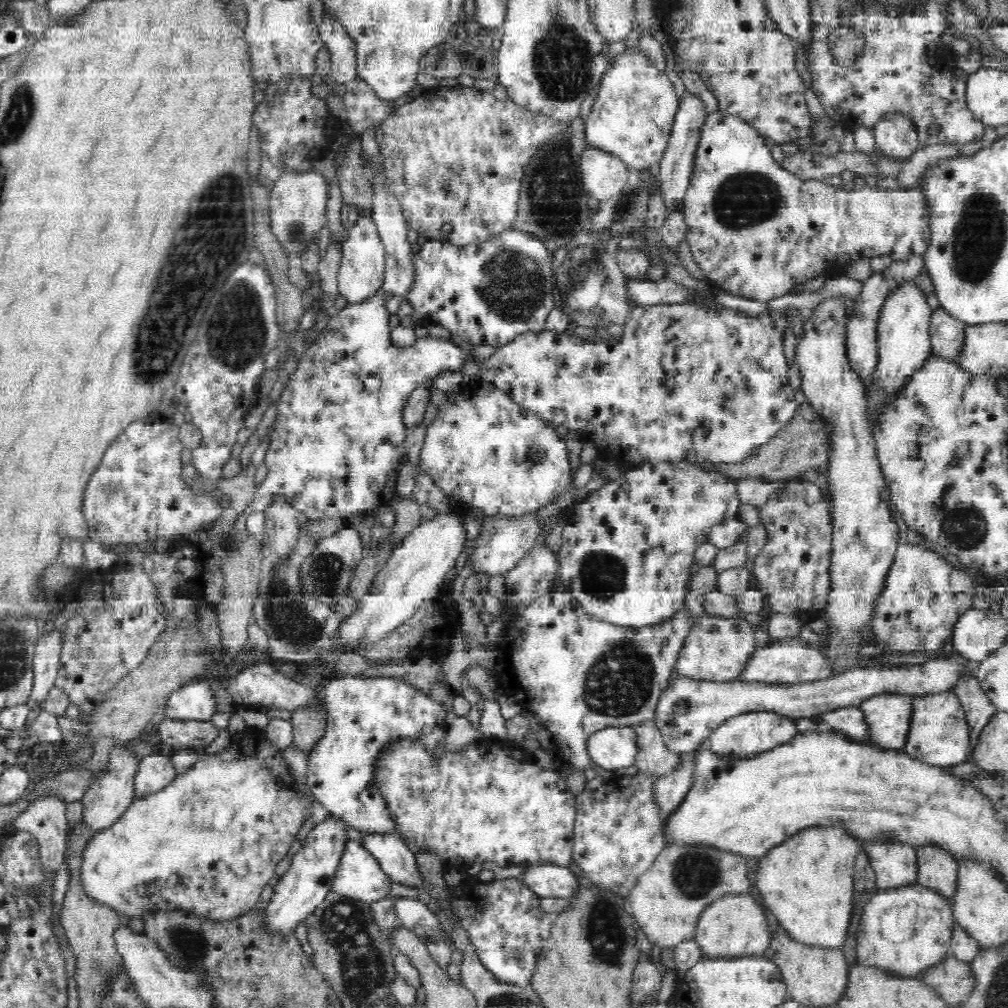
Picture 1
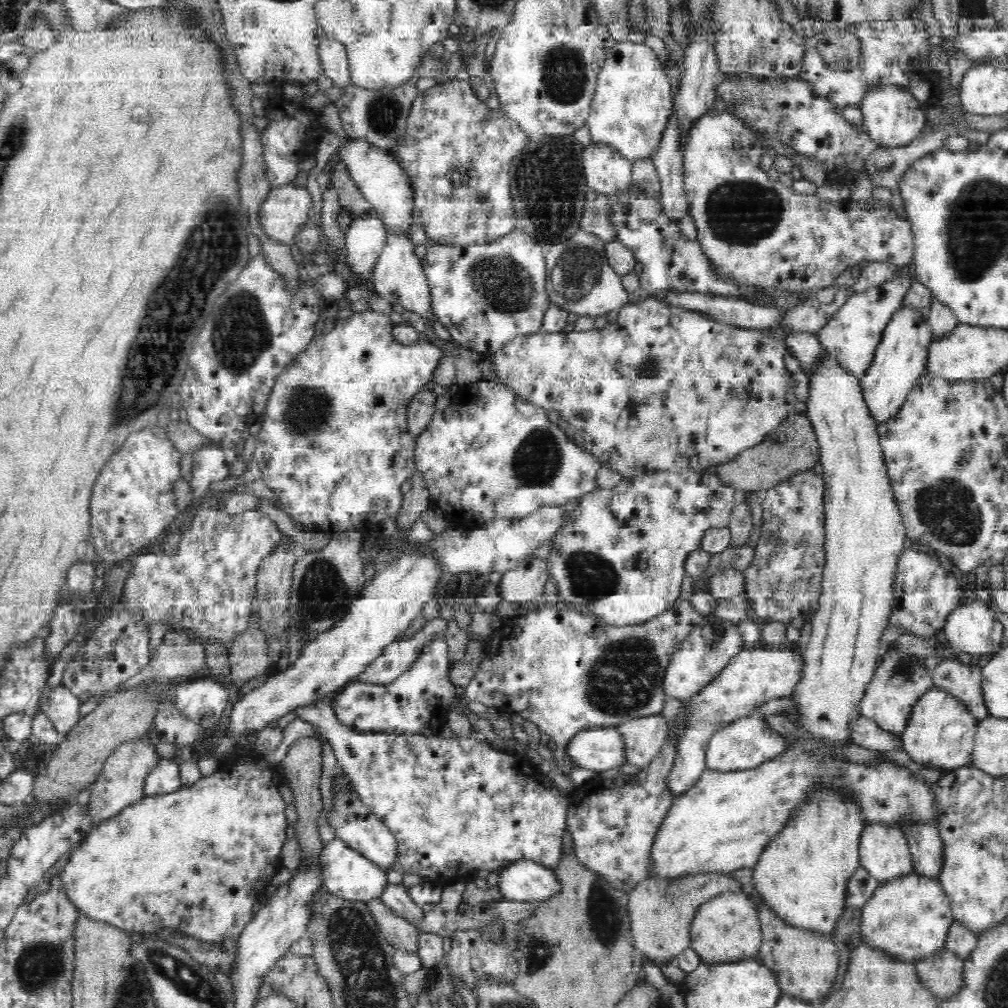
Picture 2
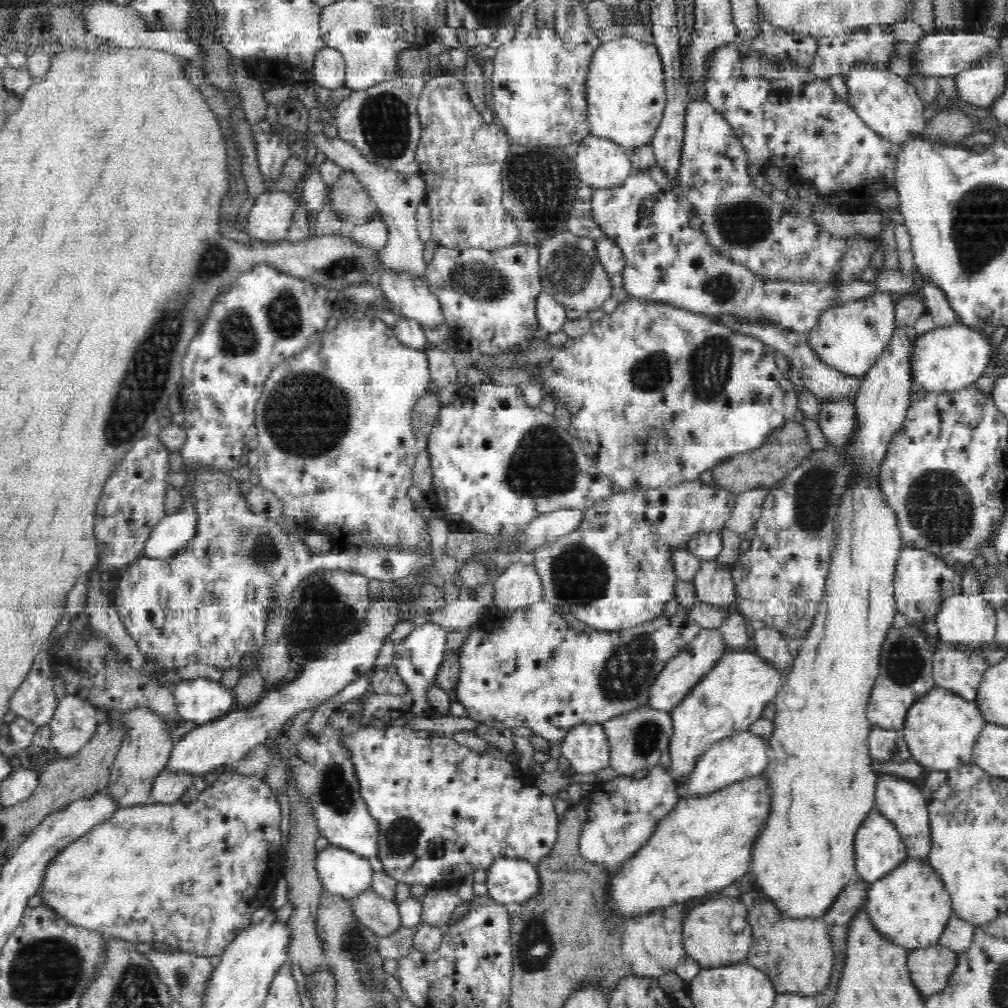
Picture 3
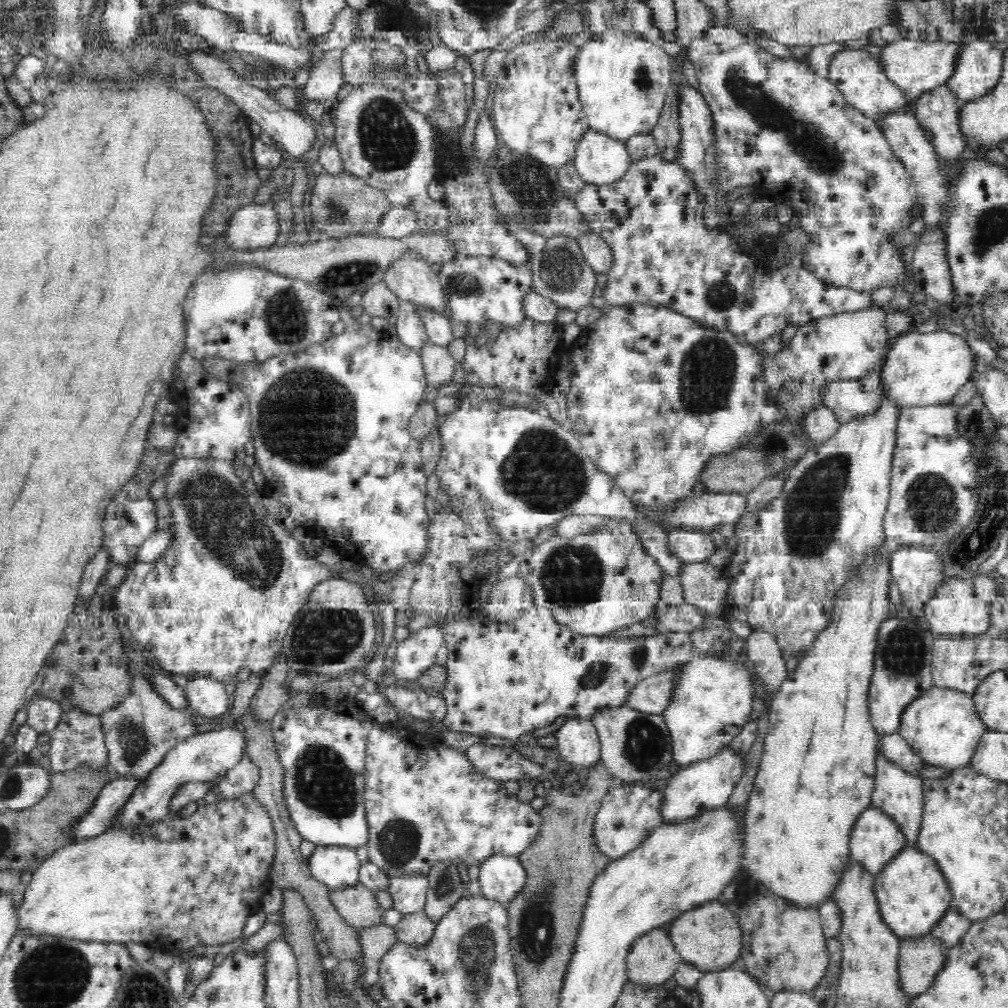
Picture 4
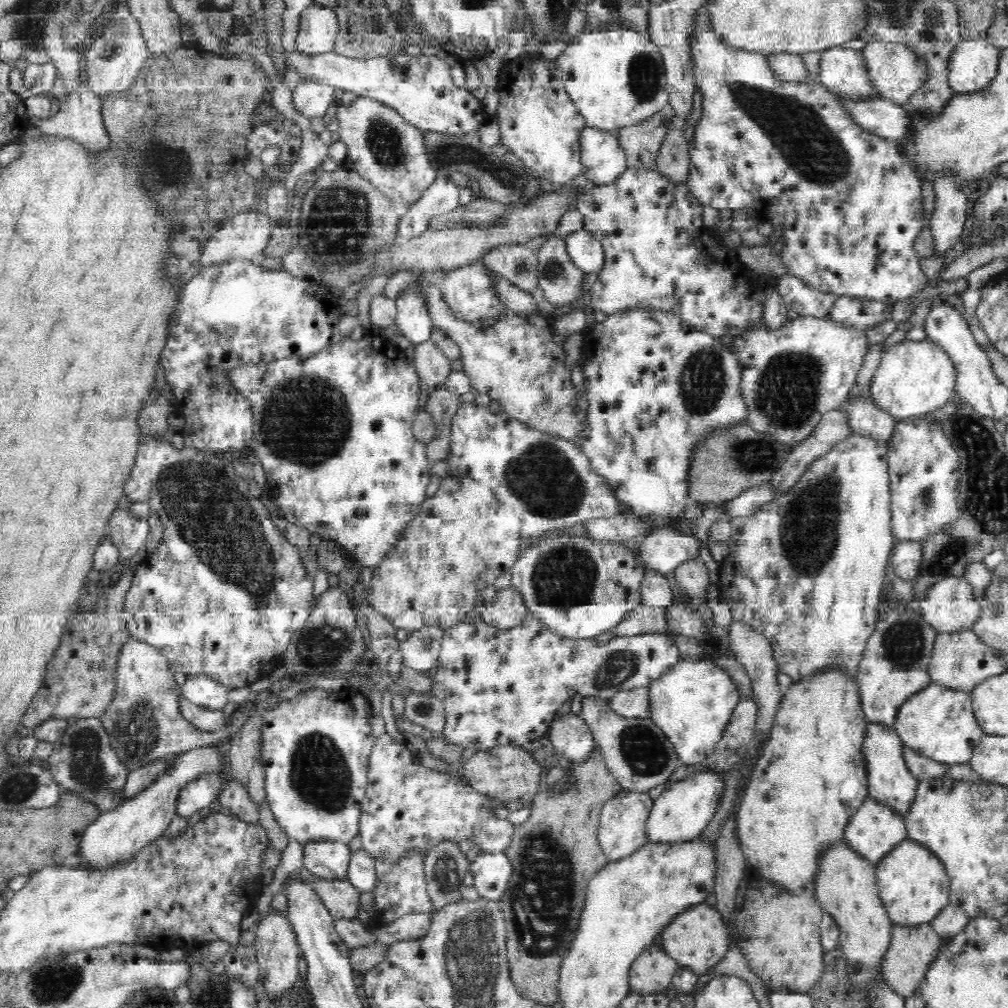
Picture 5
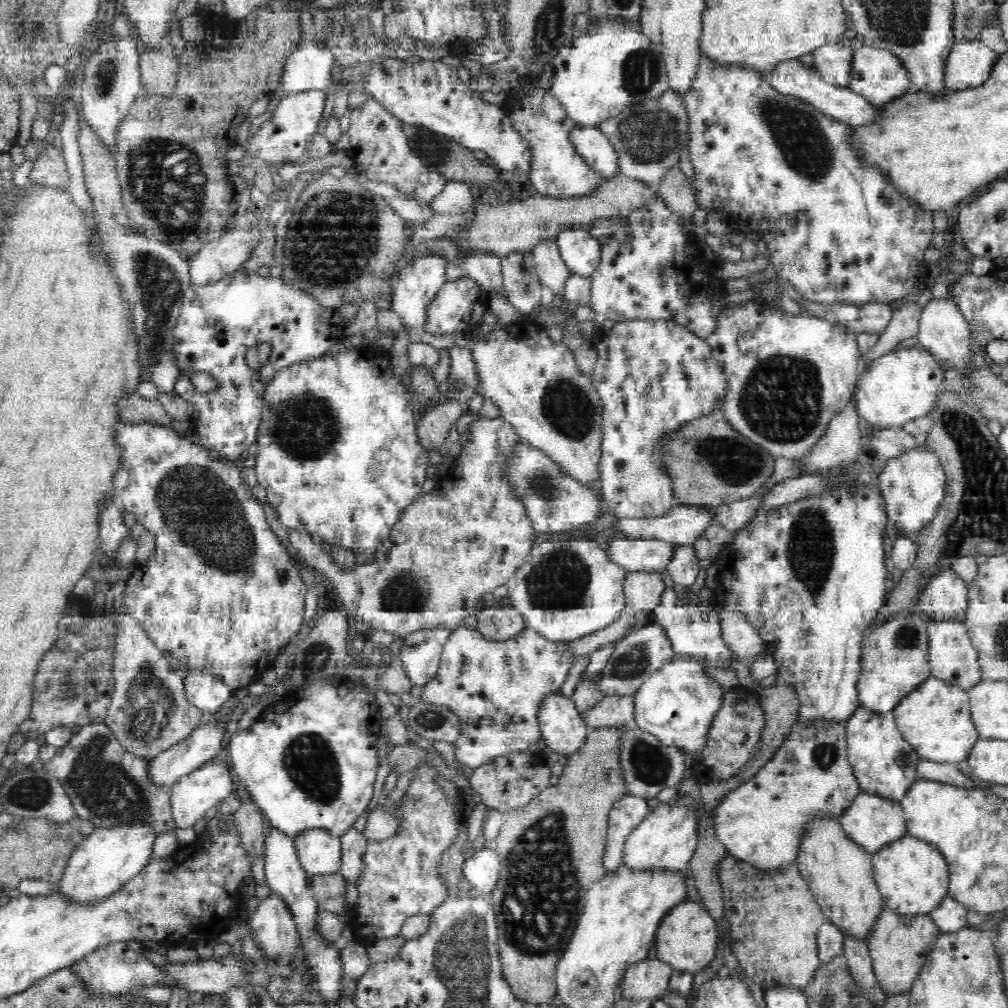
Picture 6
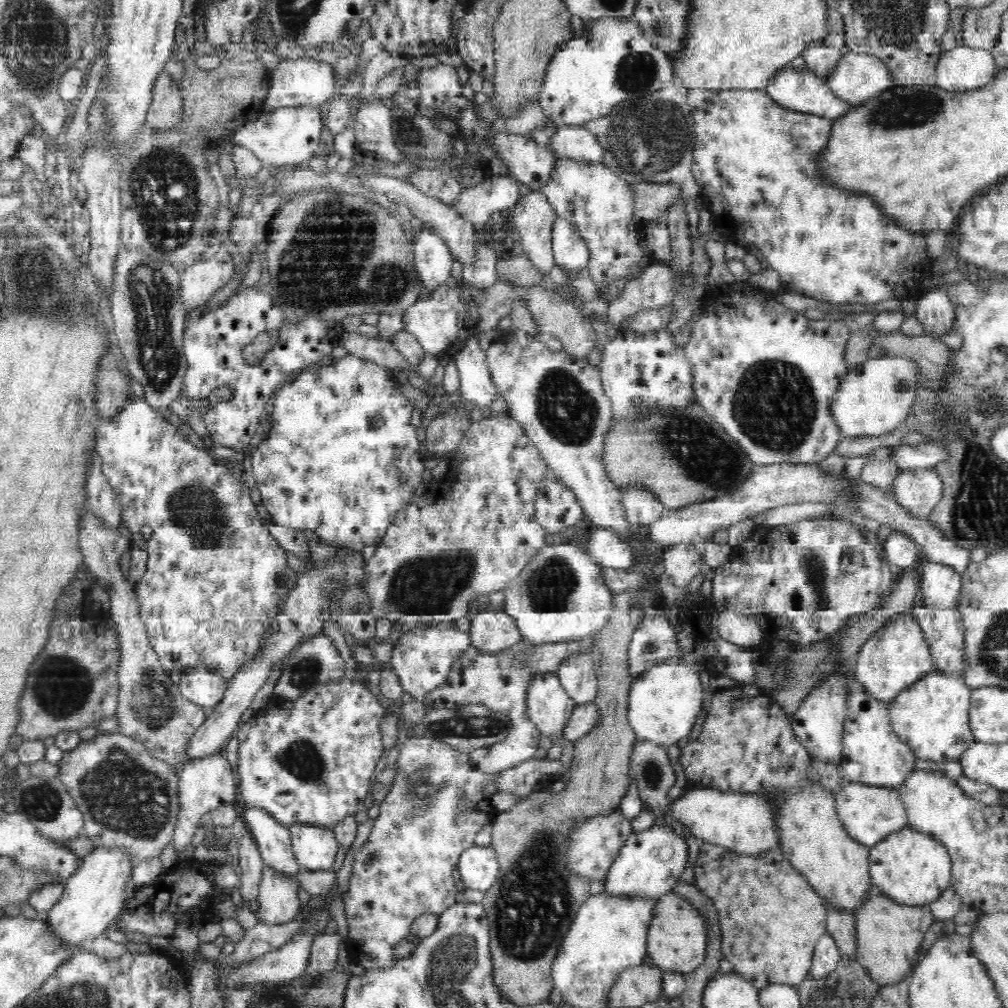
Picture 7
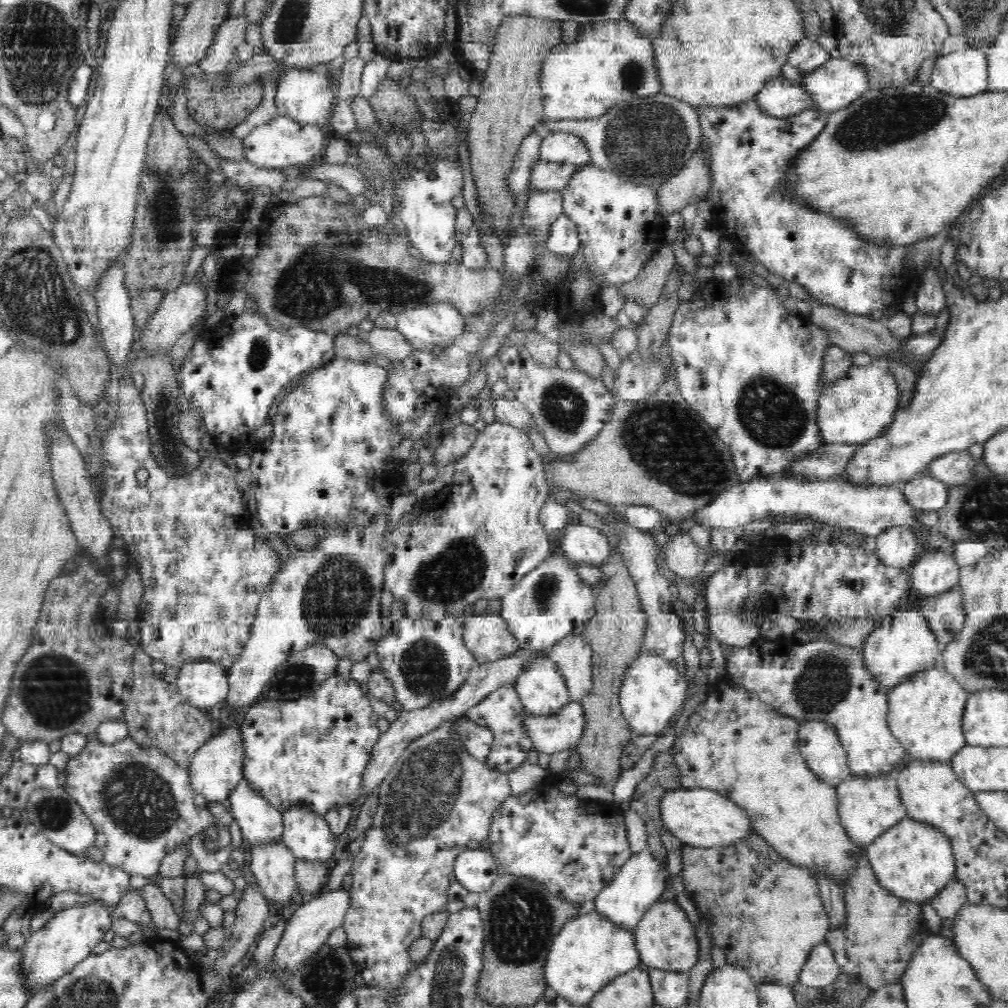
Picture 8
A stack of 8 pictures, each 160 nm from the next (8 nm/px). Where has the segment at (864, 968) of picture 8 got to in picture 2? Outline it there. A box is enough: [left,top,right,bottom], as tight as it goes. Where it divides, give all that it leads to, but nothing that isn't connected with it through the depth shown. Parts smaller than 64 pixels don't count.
[915,950,965,1000]

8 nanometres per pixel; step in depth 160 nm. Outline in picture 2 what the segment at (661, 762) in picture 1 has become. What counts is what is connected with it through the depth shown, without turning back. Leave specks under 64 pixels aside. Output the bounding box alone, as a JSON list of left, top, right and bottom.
[617,715,668,767]

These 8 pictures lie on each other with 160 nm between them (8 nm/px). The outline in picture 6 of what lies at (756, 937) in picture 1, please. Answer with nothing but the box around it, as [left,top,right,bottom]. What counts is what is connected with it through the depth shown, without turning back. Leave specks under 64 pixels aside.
[655,901,720,973]

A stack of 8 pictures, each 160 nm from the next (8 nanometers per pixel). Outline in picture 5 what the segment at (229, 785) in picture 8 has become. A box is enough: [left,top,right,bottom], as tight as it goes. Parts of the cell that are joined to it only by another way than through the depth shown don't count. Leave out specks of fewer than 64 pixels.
[177,774,225,817]

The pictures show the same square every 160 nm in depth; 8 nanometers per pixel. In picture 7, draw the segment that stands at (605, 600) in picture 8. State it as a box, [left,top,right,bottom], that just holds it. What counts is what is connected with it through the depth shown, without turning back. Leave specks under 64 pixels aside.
[481,592,645,1005]

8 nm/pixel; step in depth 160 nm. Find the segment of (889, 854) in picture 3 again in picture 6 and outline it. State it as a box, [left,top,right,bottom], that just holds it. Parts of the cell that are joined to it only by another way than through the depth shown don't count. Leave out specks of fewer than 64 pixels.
[838,792,907,855]

